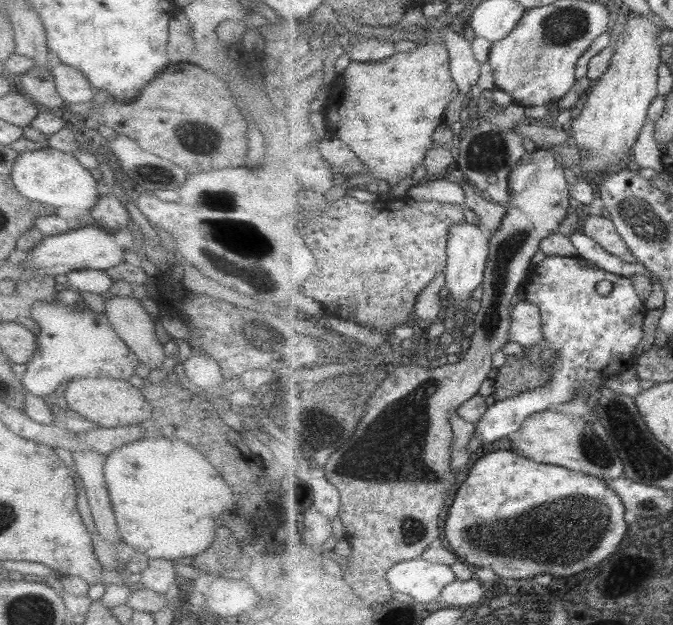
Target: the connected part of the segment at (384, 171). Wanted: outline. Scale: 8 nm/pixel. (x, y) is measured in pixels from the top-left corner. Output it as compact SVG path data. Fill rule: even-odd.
M420 41L413 52L398 52L391 58L382 61L351 61L340 81L344 99L338 109L338 96L334 94L334 102L330 108L330 116L326 116L326 138L339 137L347 142L356 154L367 164L364 181L384 179L391 187L402 180L413 177L416 168L424 165L428 153L435 147L436 131L446 125L448 106L460 98L460 88L452 76L450 52L446 44L428 44Z

